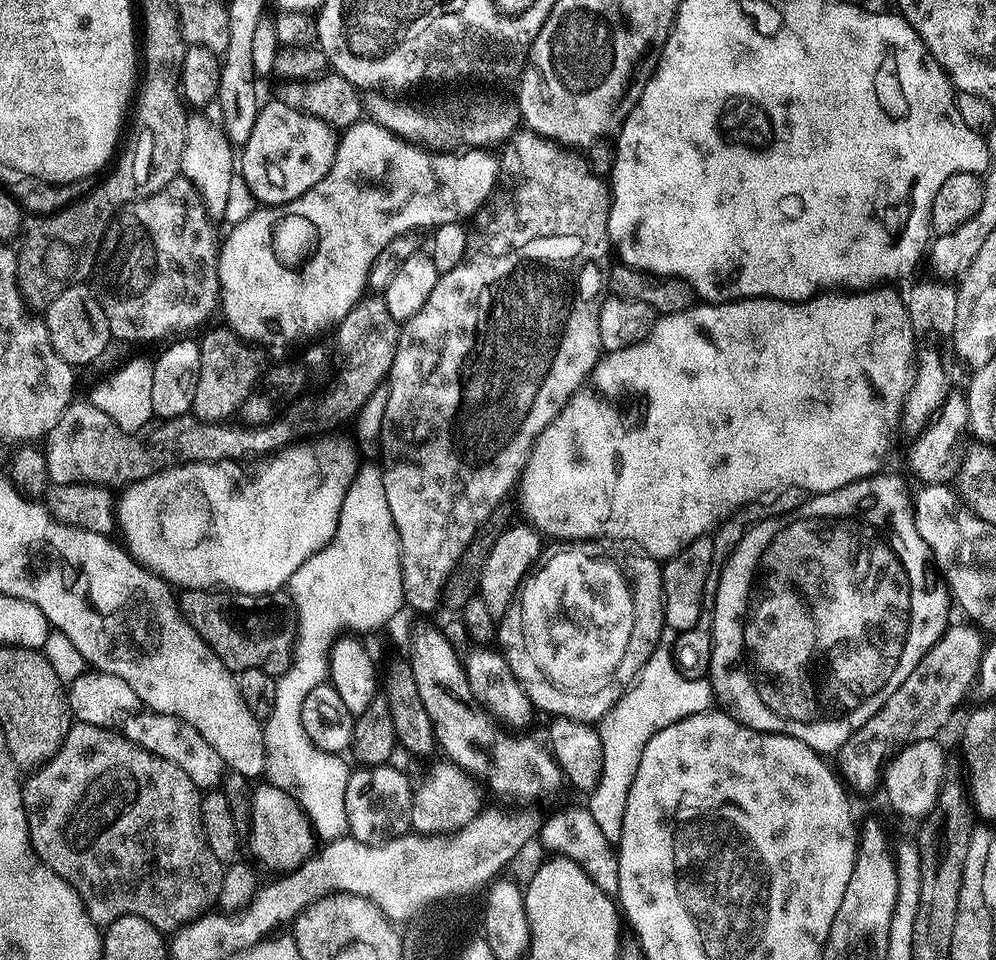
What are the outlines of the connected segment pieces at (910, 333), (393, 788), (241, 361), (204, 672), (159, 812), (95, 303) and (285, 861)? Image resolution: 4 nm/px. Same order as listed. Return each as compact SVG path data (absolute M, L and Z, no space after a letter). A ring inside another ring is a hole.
M877 286L871 290L828 290L823 294L817 294L810 300L793 302L790 300L769 300L766 296L757 296L746 300L730 300L727 304L709 304L707 302L697 303L695 306L687 308L684 312L675 312L669 316L661 315L660 322L652 326L652 333L647 339L627 348L626 350L612 350L610 354L601 355L600 361L596 364L590 379L583 388L579 388L571 396L567 405L540 432L540 436L529 454L523 471L518 481L518 491L520 490L520 500L524 503L524 512L529 516L531 527L539 530L545 537L553 536L560 542L584 542L580 540L629 540L632 544L637 544L637 549L643 550L647 555L656 557L657 561L663 562L678 554L682 549L694 542L694 538L709 535L717 526L724 523L733 512L738 512L742 508L747 508L749 504L757 503L761 498L775 493L781 488L798 486L803 488L805 493L819 494L821 492L833 492L842 486L852 484L856 480L865 480L868 476L875 476L881 471L884 464L884 452L876 448L876 436L880 436L887 430L888 424L896 424L902 420L902 409L906 404L906 393L914 384L914 364L912 366L912 355L916 352L917 332L912 329L912 320L908 316L908 306L903 295L899 296L892 286Z
M391 763L377 764L378 772L374 766L360 766L356 770L360 776L352 782L352 788L346 786L346 818L348 819L348 832L351 839L363 844L384 844L406 835L412 827L412 798L413 785L404 788L404 783L409 781L405 773L392 768Z
M227 326L216 328L199 337L200 373L194 392L191 414L206 423L228 422L241 411L250 393L258 387L262 376L260 356L249 341ZM234 415L234 416L232 416Z
M54 522L50 526L48 540L52 540L52 548L56 548L56 558L60 559L60 564L56 564L56 596L36 596L36 604L39 610L42 610L55 631L61 632L66 638L70 638L70 642L77 648L78 654L82 654L85 665L91 666L99 672L118 675L134 690L145 709L161 712L167 716L176 716L182 722L196 727L198 733L210 742L210 746L214 746L214 750L218 752L223 763L231 771L247 778L254 778L258 774L260 776L265 771L264 729L261 721L256 720L254 714L250 714L250 710L246 710L246 702L242 702L242 694L236 685L236 676L225 666L222 658L218 658L218 654L214 654L214 650L210 650L210 646L206 646L206 642L197 634L194 626L190 626L190 622L186 622L186 618L180 613L177 597L169 583L160 579L155 572L151 572L141 565L120 544L118 546L114 541L108 539L112 538L102 532L91 532L90 535L84 536L84 529L77 527L74 531L68 532L68 524Z
M73 723L72 727L68 729L62 746L52 756L52 768L48 768L48 772L41 772L37 768L23 781L24 807L28 813L28 841L32 843L32 851L36 853L36 857L47 868L54 870L54 874L64 872L65 882L80 895L80 900L84 903L88 917L98 926L112 924L114 922L112 916L116 916L116 912L124 912L127 916L133 916L136 912L144 912L146 922L150 922L155 928L160 929L161 933L168 934L172 932L168 924L175 924L179 928L180 926L176 920L180 921L183 926L188 921L195 920L209 906L217 903L224 868L222 867L222 861L214 858L214 854L208 849L208 845L204 843L204 837L200 835L198 809L202 792L186 776L186 770L182 770L174 762L146 750L141 744L136 744L133 740L127 740L119 731L112 731L114 730L109 727L100 727L98 725L78 728ZM36 784L40 784L40 796L52 796L52 800L40 800L40 808L44 808L44 816L36 816ZM88 808L96 808L96 816L88 816Z
M87 283L70 285L62 294L47 301L46 311L43 313L46 326L49 328L50 342L54 350L73 366L88 364L96 360L108 348L108 340L113 339L108 325L108 316L100 305L99 295L88 289Z
M262 782L250 792L251 808L248 814L246 829L248 829L248 848L252 851L253 861L261 860L268 868L273 868L273 873L283 874L291 872L288 864L298 867L296 860L302 863L303 856L308 859L304 852L313 855L314 833L308 823L308 817L301 811L299 804L292 797L287 796L281 788L269 782Z

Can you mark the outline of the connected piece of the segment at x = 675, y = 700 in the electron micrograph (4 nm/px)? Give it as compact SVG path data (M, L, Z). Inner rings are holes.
M667 643L657 644L650 658L642 666L636 679L629 685L625 696L598 721L600 742L600 763L598 776L603 780L631 780L634 782L632 768L638 770L642 750L658 730L679 720L685 720L699 712L707 712L713 707L712 684L707 679L691 680L676 669L672 652Z

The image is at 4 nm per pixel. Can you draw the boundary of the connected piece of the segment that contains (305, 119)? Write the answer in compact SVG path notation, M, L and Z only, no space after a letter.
M272 100L268 105L265 103L257 118L260 124L254 122L256 148L260 148L260 152L268 152L268 156L280 164L280 172L288 176L288 184L280 188L280 196L268 196L268 206L283 206L290 200L297 200L324 179L334 162L338 136L326 122L314 118L291 102L283 104L280 100Z

